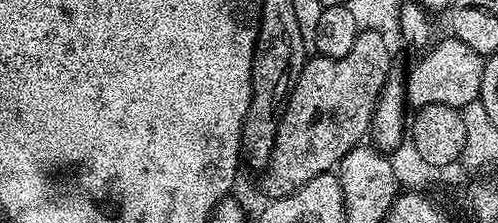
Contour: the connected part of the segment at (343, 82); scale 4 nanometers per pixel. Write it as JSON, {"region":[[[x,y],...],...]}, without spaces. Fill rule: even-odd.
{"region":[[[360,30],[357,41],[349,53],[340,59],[325,59],[322,57],[308,58],[303,66],[301,77],[297,77],[295,88],[287,99],[287,106],[279,119],[277,141],[273,141],[273,153],[269,157],[269,165],[264,167],[258,176],[259,187],[267,194],[268,200],[289,197],[297,193],[297,189],[304,187],[313,177],[334,172],[339,162],[354,147],[360,146],[363,139],[368,138],[371,122],[377,101],[381,97],[381,89],[388,79],[392,78],[391,71],[392,48],[381,37],[380,33]]]}

